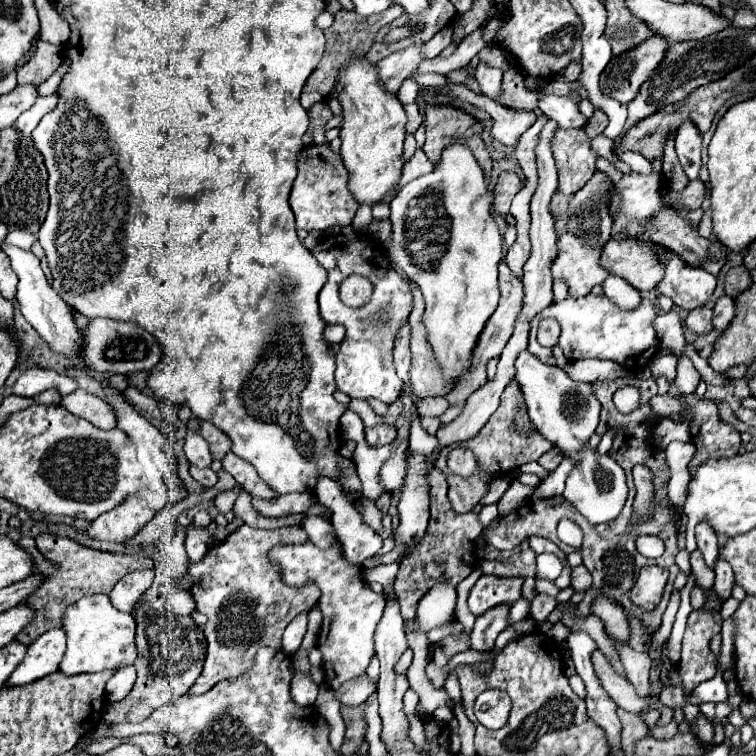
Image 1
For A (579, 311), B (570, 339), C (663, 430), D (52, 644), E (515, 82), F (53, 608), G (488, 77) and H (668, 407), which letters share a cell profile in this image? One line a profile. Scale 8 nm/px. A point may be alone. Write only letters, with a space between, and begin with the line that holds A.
A B
C
D
E
F
G
H

